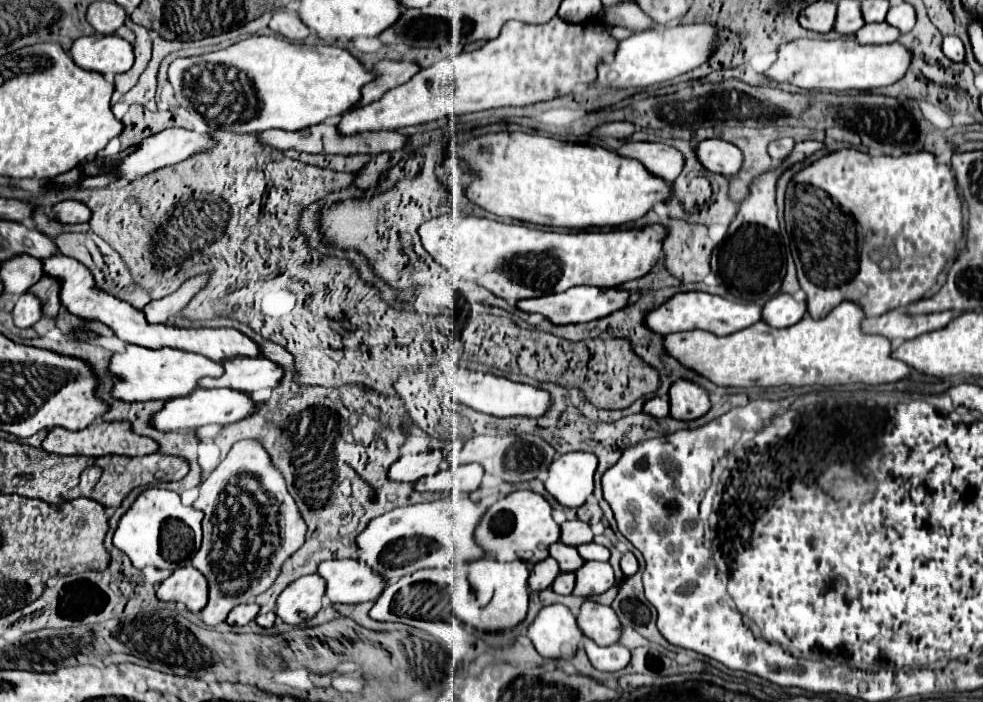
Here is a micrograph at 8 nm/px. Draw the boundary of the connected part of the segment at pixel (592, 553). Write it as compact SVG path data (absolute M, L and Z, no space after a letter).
M596 542L578 546L578 552L580 552L580 556L584 560L602 560L602 562L608 562L610 560L610 550L606 546L596 544Z

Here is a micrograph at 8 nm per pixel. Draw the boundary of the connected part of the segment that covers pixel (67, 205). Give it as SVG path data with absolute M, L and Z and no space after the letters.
M64 200L64 202L56 204L54 210L58 214L58 220L68 222L68 224L88 222L92 218L92 210L88 206L84 206L82 202L76 202L76 200Z

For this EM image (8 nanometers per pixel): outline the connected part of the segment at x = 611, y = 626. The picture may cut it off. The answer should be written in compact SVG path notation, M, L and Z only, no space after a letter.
M584 600L578 614L578 628L598 646L610 646L620 638L620 622L610 606Z

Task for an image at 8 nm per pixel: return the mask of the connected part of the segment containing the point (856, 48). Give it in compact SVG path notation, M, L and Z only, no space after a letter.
M798 38L778 46L778 58L764 72L764 76L776 82L790 82L804 90L870 90L898 82L906 74L910 58L912 54L908 54L908 50L904 50L904 46L900 46L898 42L882 46L860 46L850 38Z

